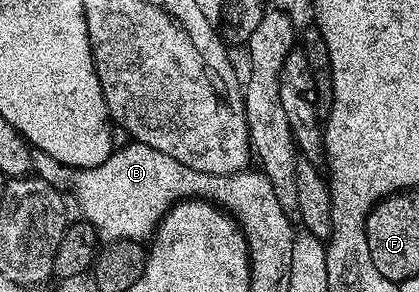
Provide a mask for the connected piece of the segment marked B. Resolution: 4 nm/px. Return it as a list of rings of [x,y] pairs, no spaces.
[[[131,141],[129,145],[119,145],[104,164],[83,170],[65,166],[47,154],[35,153],[32,170],[37,177],[53,186],[74,185],[74,198],[82,209],[81,217],[92,224],[103,243],[119,240],[142,242],[157,231],[159,222],[175,202],[201,198],[221,206],[238,221],[250,246],[251,267],[265,272],[271,264],[285,264],[292,252],[296,226],[284,208],[280,208],[272,184],[261,169],[247,168],[238,174],[205,174],[188,168],[188,164],[180,164],[180,160],[172,160],[172,156],[156,148],[148,148],[148,144],[143,142]]]

